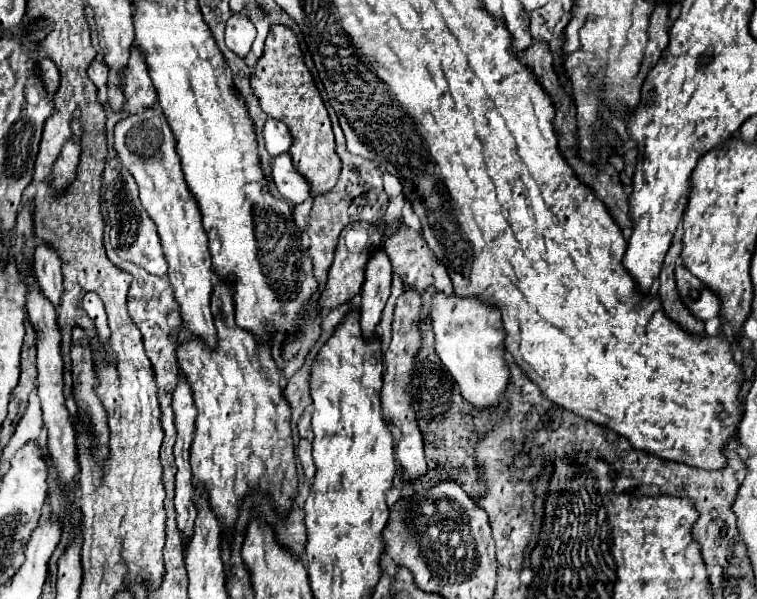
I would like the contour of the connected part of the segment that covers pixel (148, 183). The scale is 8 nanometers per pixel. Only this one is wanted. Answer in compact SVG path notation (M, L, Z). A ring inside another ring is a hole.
M158 108L132 114L114 126L114 150L124 168L130 170L138 188L140 202L158 226L160 242L168 260L168 278L174 286L174 296L180 302L184 328L200 336L206 344L216 344L216 330L210 312L210 292L214 286L212 264L208 252L208 236L202 226L202 216L196 198L184 182L180 156L176 152L176 138Z

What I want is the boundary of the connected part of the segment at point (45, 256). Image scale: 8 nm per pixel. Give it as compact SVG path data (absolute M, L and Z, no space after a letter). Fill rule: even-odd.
M40 242L36 246L34 256L34 274L38 278L38 284L42 288L42 294L50 298L50 302L58 304L62 296L62 272L60 272L62 260L56 254L54 248L50 248L46 242Z

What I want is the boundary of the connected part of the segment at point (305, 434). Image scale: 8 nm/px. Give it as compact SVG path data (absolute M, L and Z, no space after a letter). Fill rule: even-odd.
M306 410L300 420L298 420L298 432L300 432L300 438L308 438L310 442L314 440L314 434L312 434L312 426L310 426L310 410Z

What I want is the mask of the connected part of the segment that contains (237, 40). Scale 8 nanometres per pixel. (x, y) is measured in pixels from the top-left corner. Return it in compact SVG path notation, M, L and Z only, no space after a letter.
M234 12L226 22L226 46L240 58L244 58L256 38L252 20L246 14Z

